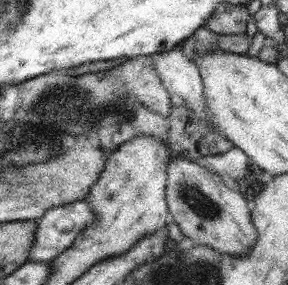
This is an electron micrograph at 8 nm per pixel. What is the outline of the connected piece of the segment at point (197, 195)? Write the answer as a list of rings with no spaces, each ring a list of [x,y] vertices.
[[[181,155],[171,157],[167,163],[166,207],[181,234],[191,239],[193,246],[209,246],[219,253],[241,257],[254,245],[256,233],[249,222],[245,198],[229,190],[217,173],[191,164]]]

